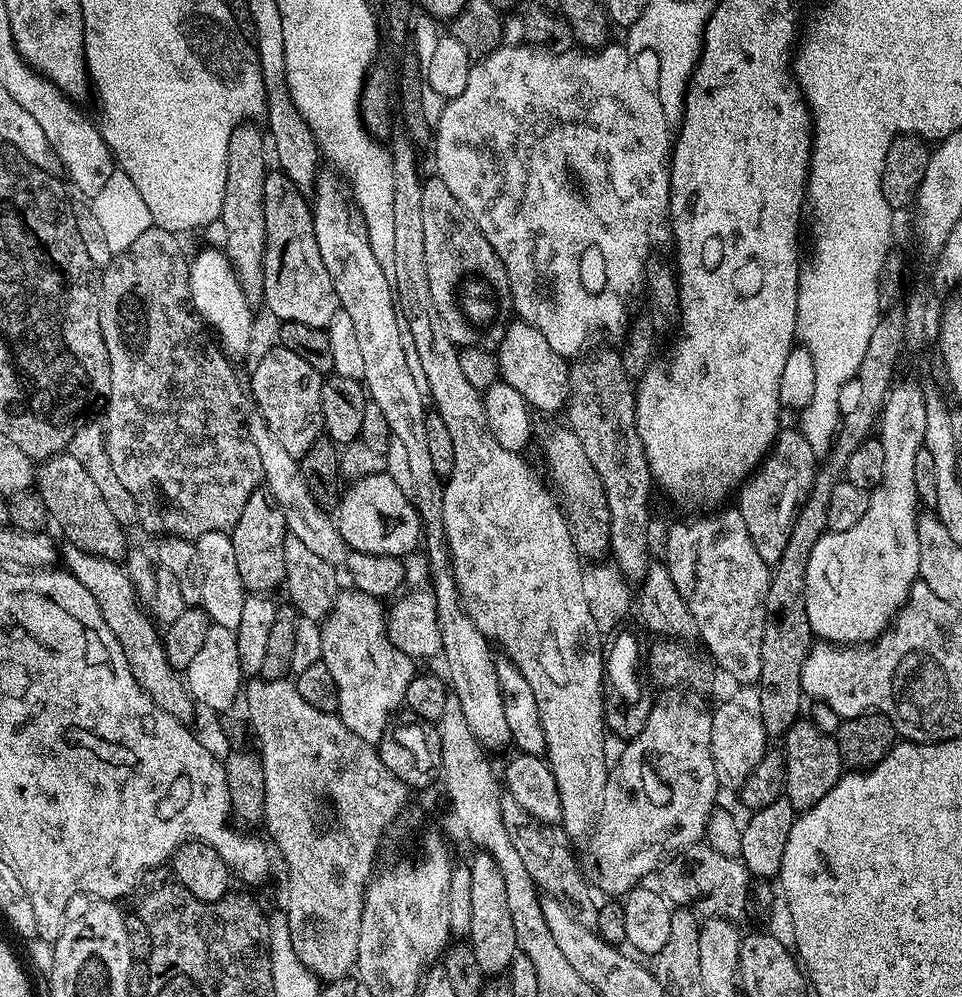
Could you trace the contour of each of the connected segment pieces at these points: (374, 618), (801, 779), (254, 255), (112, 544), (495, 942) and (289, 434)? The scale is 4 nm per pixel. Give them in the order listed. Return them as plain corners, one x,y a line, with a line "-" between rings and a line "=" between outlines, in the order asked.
355,590
341,591
337,596
330,614
325,616
320,629
322,630
322,654
320,659
330,670
334,678
334,686
338,686
338,715
359,738
364,738
372,745
379,745
382,734
388,725
393,723
395,714
402,708
406,698
406,688
418,675
417,661
402,650
398,650
388,639
388,622
386,608
383,608
377,597
=
807,718
793,722
782,737
782,767
784,769
784,796
797,810
813,808
835,786
842,775
845,762
840,757
835,735
815,728
=
252,122
239,124
230,136
228,147
228,170
226,172
226,198
220,219
226,224
227,239
222,251
227,256
232,269
236,271
238,282
249,302
256,302
264,294
264,255
268,249
268,231
264,213
264,179
270,165
264,161
266,136
256,129
=
66,450
48,457
36,469
34,488
39,492
49,517
54,524
56,520
71,547
81,548
107,560
120,562
125,559
130,548
124,537
125,525
120,524
114,514
110,514
102,493
98,491
98,485
83,468
82,462
78,462
78,458
74,458
=
473,851
472,860
467,861
470,870
470,930
467,939
478,958
478,966
489,977
496,978
499,972
507,973
512,966
512,959
518,955
514,918
510,918
510,902
506,902
506,878
498,870
498,862
489,852
=
274,346
274,348
270,349
269,352
257,362
256,369
252,372
252,388
250,384
250,392
251,395
252,392
256,395
256,404
260,407
257,408
259,415
263,416
264,420
268,423
268,429
272,431
274,438
278,438
278,442
282,442
283,448
294,457
301,458
304,456
306,452
310,450
310,446
314,445
315,440
320,438
324,432
324,419
322,418
322,386
324,385
324,381
325,377
322,373
316,370
314,366
310,366
309,362
306,362
301,355
294,354
293,350
288,350
281,346

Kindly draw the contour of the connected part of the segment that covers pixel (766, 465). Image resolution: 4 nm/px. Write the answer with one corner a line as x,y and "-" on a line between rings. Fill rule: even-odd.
795,427
787,428
777,432
768,455
738,489
738,511
742,514
742,522
746,522
746,530
750,530
754,550
758,550
758,555
769,566
774,566
782,558
782,550
786,550
786,542
790,542
796,514
807,500
818,471
818,454
810,442
806,442

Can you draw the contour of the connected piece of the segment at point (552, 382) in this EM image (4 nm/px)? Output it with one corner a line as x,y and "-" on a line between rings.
523,322
509,323
506,334
498,346
498,359
500,361
500,380
505,384
514,386
518,394
528,404
529,409
540,412
556,412
567,405
568,395
568,369
565,357
559,356
550,350
550,342
542,338
540,331
533,324

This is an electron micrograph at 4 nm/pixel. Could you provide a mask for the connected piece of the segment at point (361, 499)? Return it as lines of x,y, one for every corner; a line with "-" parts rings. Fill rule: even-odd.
387,471
364,476
349,488
352,489
346,494
344,492
338,500
340,533
349,549
366,554
401,558
410,552
417,551
422,540
420,515
416,513
411,495
400,488
398,482
394,482
394,478
388,476

